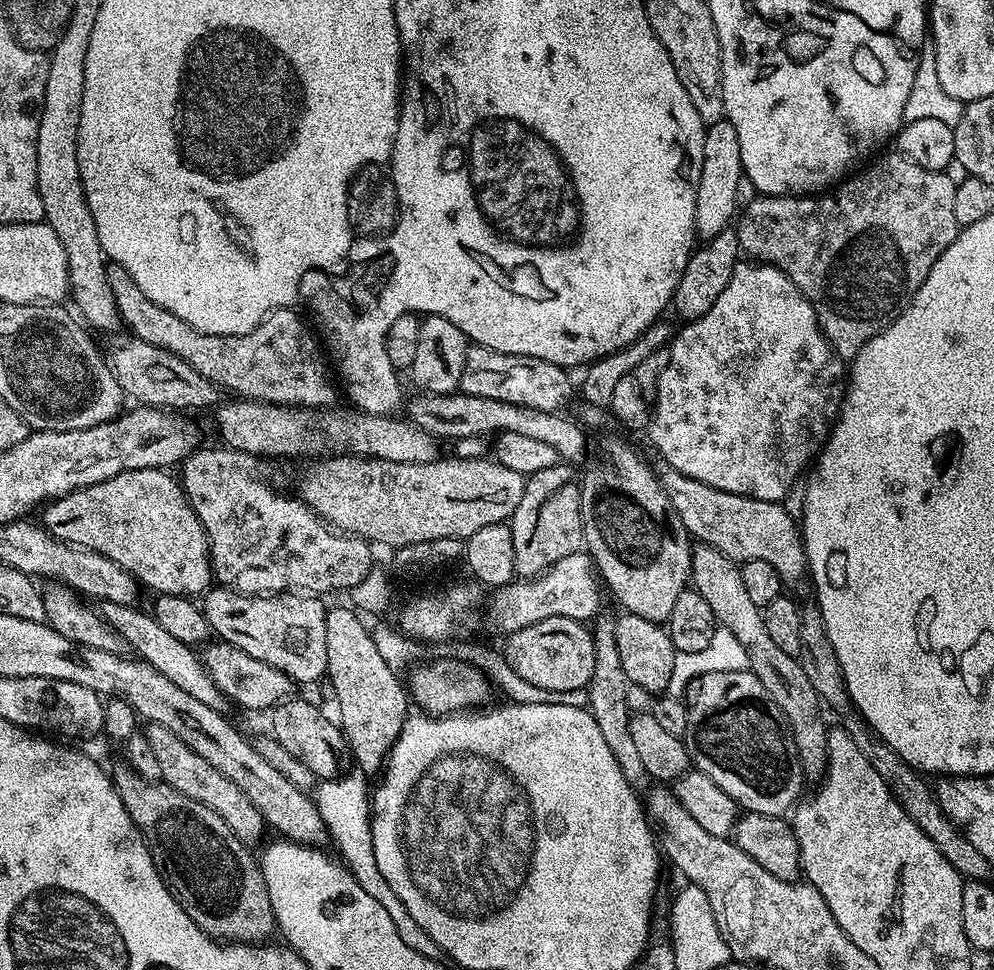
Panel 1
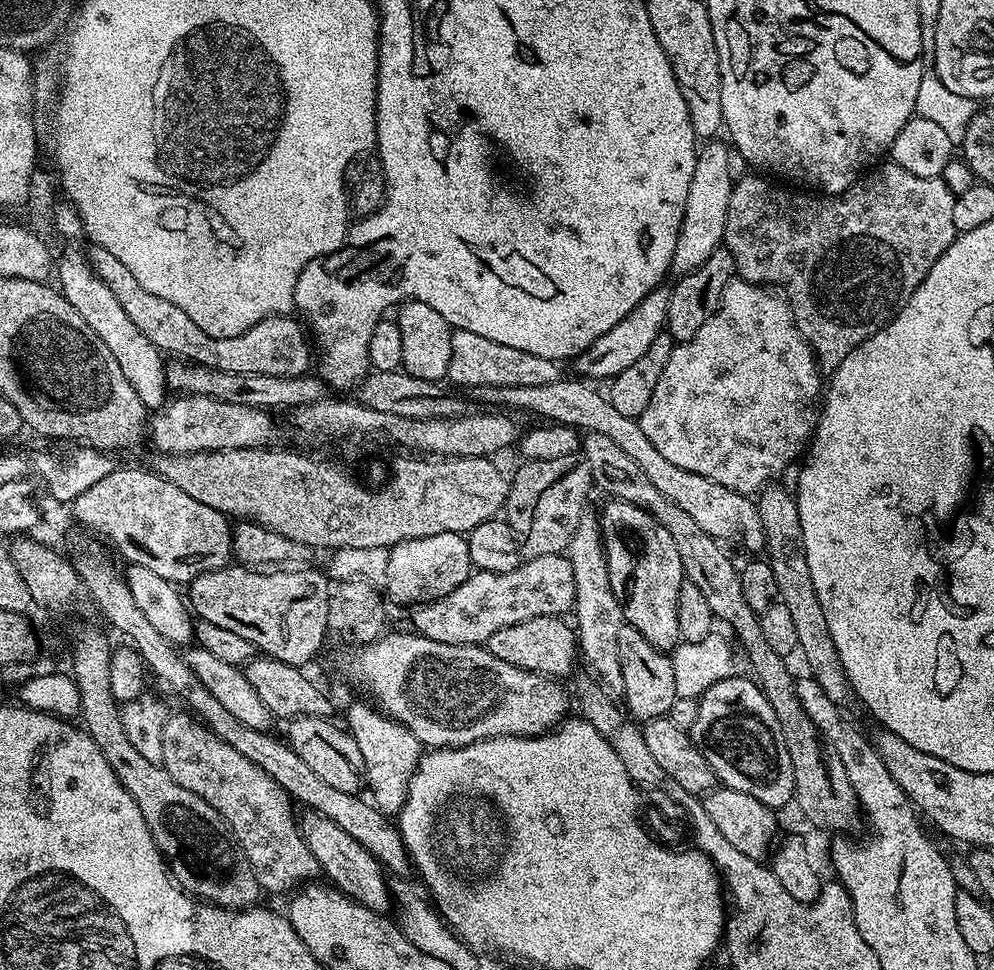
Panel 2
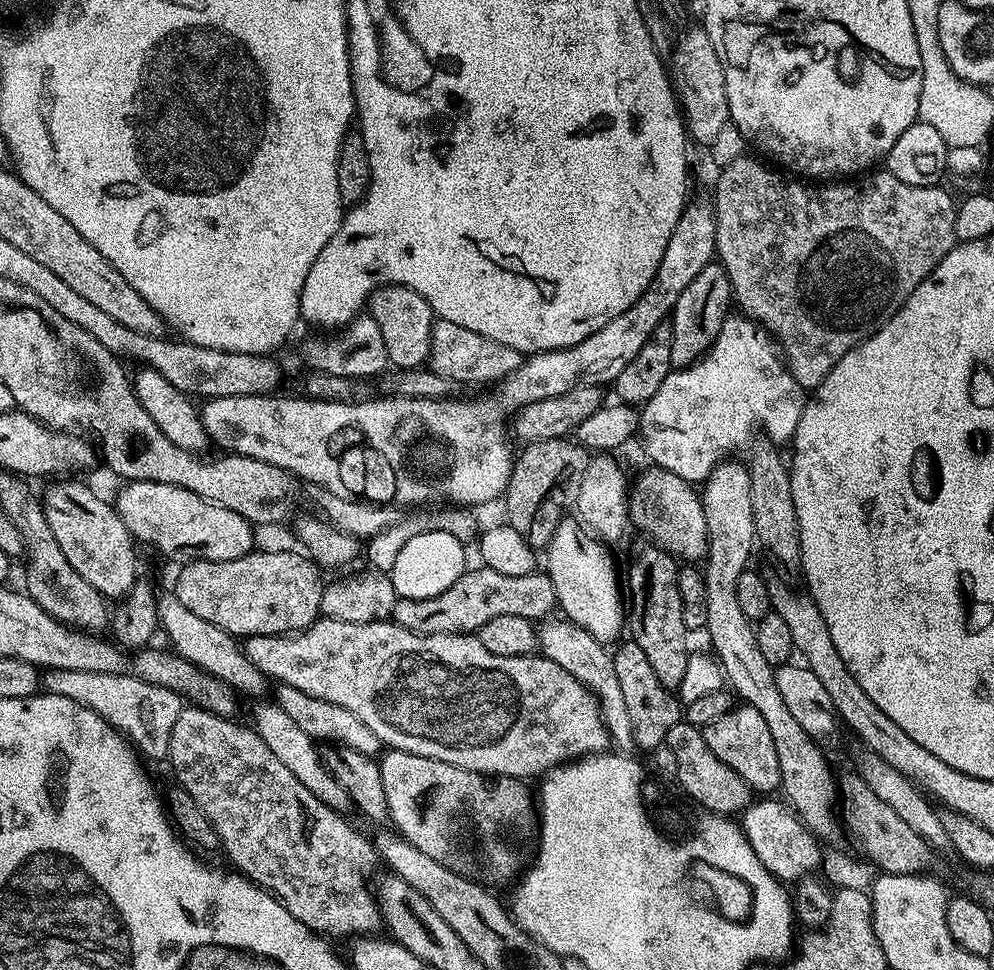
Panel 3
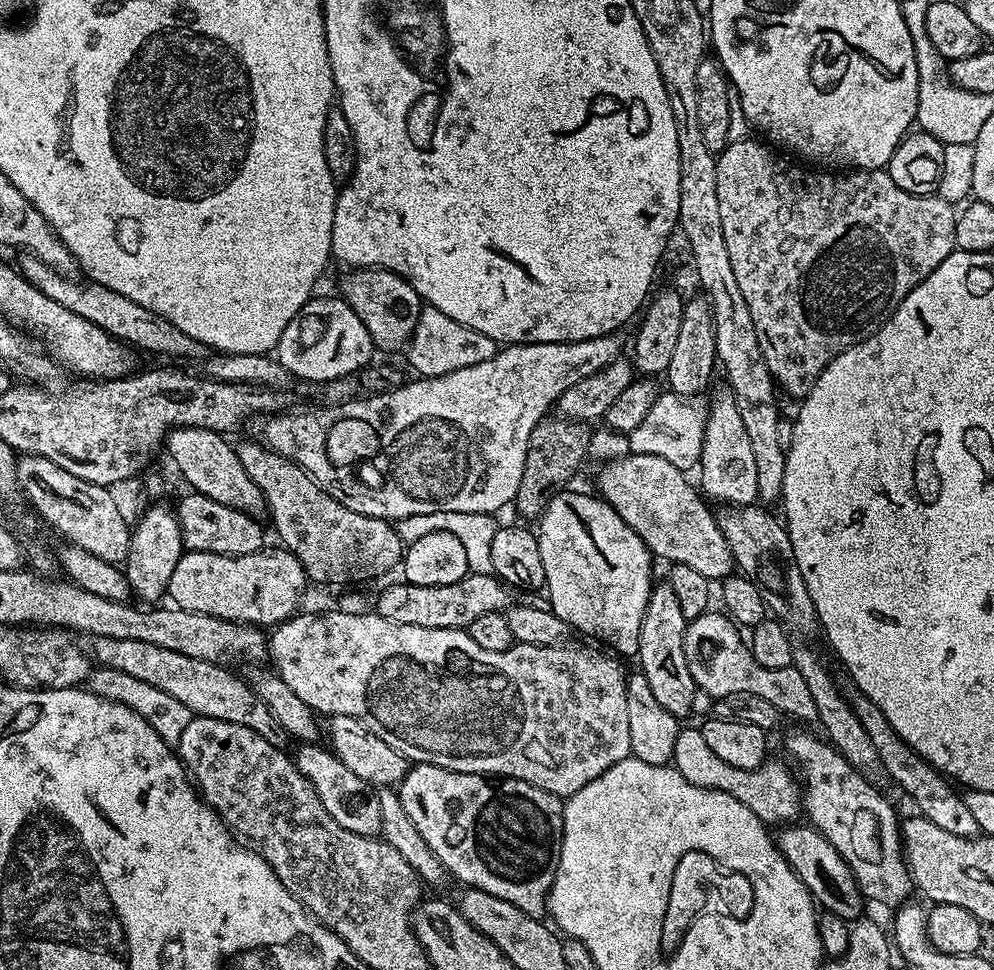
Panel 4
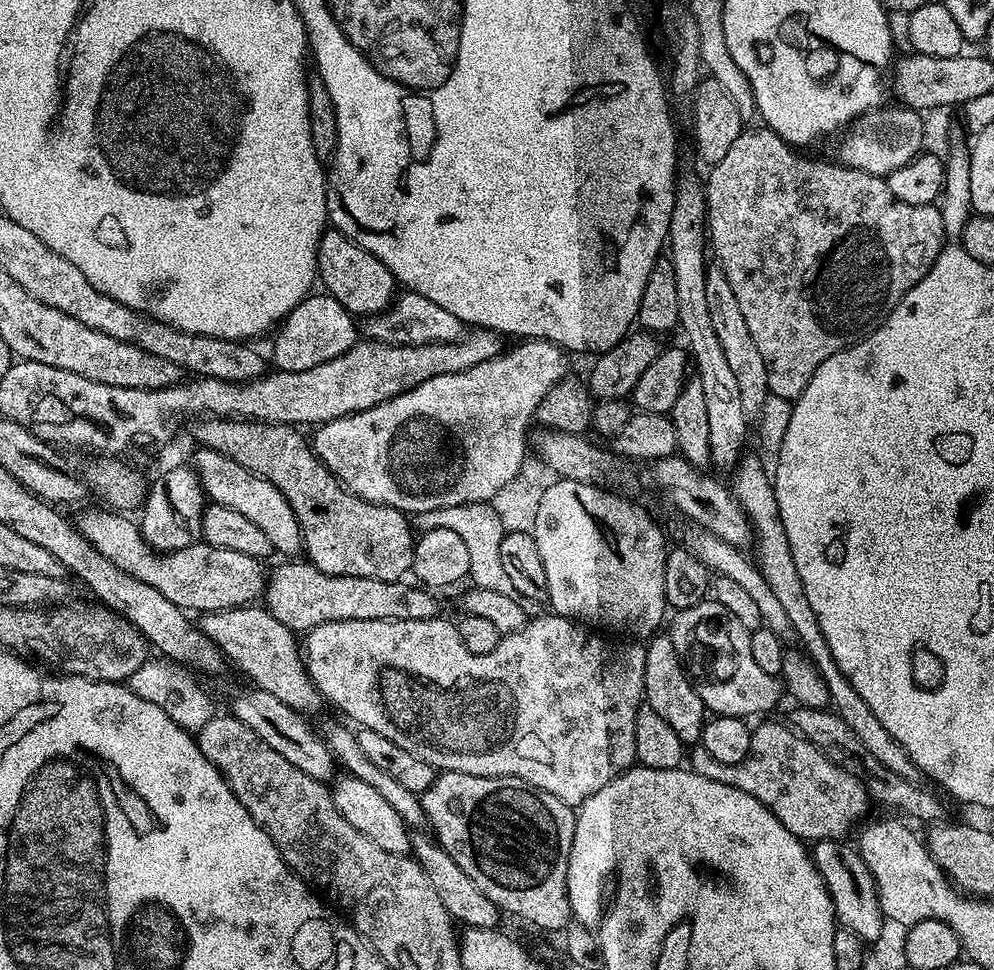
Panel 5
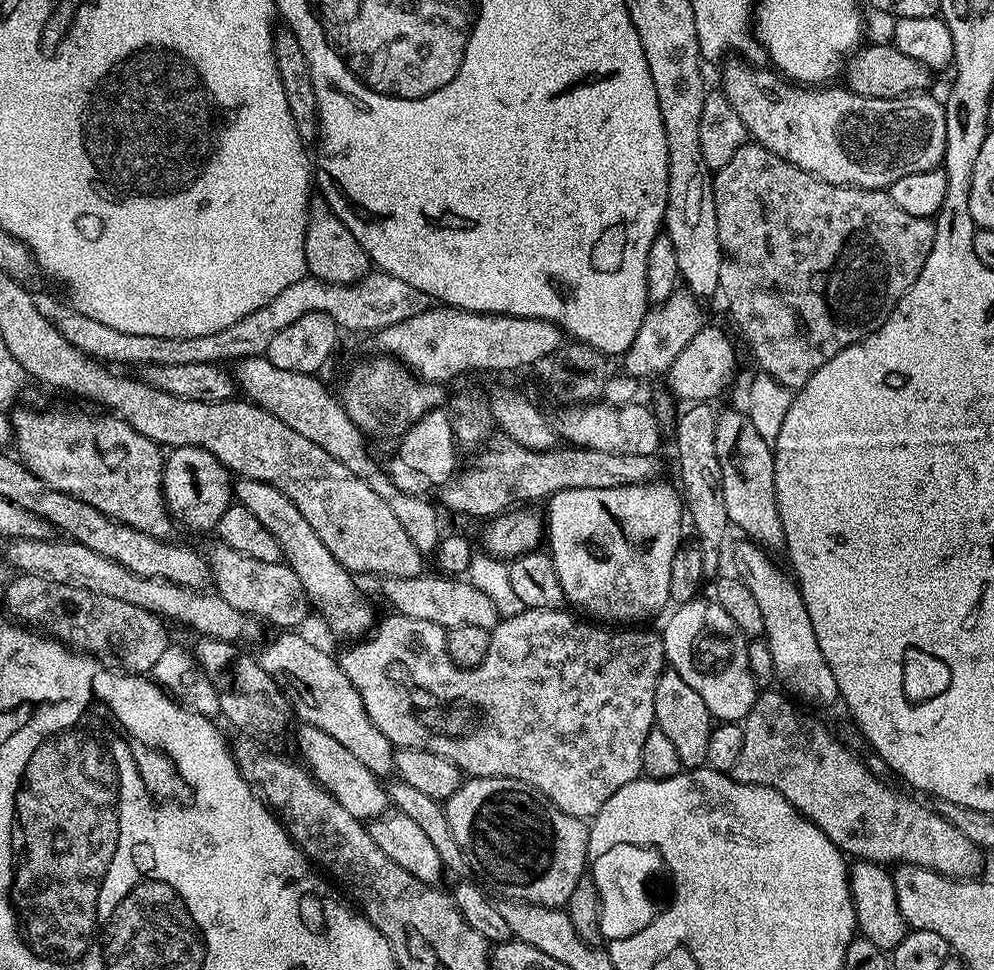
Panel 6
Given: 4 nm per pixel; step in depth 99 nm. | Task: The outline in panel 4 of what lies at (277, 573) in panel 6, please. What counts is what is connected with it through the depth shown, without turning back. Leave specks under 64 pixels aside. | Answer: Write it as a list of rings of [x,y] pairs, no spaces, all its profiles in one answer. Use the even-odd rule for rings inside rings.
[[[477,572],[467,574],[460,581],[452,582],[450,585],[422,586],[407,582],[400,584],[388,584],[380,592],[376,600],[374,611],[376,615],[386,618],[392,624],[402,626],[430,626],[431,628],[463,628],[465,630],[474,622],[474,618],[480,617],[487,612],[504,612],[509,607],[509,589],[495,575],[483,576]]]

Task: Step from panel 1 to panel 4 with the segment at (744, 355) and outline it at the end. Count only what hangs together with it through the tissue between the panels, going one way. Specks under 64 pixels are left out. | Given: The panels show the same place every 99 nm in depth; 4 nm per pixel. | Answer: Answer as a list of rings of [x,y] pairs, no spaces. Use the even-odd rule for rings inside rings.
[[[668,390],[657,395],[654,406],[642,418],[642,423],[628,433],[630,442],[630,453],[654,454],[658,458],[666,458],[670,466],[678,466],[685,470],[695,469],[700,462],[702,444],[704,442],[704,423],[706,421],[706,408],[700,402],[676,396]]]

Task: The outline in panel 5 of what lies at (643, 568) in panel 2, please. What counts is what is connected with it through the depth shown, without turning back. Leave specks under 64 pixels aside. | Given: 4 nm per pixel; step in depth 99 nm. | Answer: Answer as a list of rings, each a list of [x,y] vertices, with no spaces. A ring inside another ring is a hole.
[[[656,634],[646,644],[646,678],[644,698],[647,707],[653,708],[664,721],[678,734],[685,746],[700,744],[700,735],[706,723],[706,709],[702,698],[694,690],[683,663],[674,650],[671,635]]]

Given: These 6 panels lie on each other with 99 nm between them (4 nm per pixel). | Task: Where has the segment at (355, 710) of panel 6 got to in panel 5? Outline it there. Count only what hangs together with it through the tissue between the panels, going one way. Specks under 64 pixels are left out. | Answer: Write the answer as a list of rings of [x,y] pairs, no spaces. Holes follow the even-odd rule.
[[[224,608],[220,612],[201,615],[198,627],[206,634],[206,638],[210,638],[210,642],[214,642],[225,661],[229,665],[237,664],[252,679],[249,681],[255,687],[266,690],[266,694],[274,694],[278,702],[286,702],[286,706],[301,714],[319,710],[322,697],[308,677],[297,633],[282,626],[282,622],[274,619],[267,608]]]

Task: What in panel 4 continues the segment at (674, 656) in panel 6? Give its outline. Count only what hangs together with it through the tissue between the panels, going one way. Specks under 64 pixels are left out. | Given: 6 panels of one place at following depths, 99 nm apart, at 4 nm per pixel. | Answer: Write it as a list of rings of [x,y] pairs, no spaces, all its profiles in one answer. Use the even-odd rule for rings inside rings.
[[[709,610],[698,618],[687,621],[684,629],[684,653],[686,666],[694,678],[697,689],[713,698],[738,694],[750,694],[766,698],[785,717],[793,716],[796,720],[816,720],[814,698],[806,690],[806,678],[798,674],[794,667],[782,670],[766,670],[758,666],[752,657],[752,649],[738,633],[737,625],[723,611]]]

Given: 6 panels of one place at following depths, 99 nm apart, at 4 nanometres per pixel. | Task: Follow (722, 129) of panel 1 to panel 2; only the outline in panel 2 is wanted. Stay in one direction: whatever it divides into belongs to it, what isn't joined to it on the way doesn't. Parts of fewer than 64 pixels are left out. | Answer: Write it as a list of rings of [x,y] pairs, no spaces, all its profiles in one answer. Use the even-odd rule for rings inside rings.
[[[712,138],[699,149],[694,162],[694,178],[690,178],[690,194],[686,194],[686,210],[678,234],[678,246],[674,246],[674,258],[670,269],[679,278],[698,270],[714,250],[724,243],[726,214],[730,210],[730,194],[733,179],[730,174],[730,158],[733,153],[723,139]]]

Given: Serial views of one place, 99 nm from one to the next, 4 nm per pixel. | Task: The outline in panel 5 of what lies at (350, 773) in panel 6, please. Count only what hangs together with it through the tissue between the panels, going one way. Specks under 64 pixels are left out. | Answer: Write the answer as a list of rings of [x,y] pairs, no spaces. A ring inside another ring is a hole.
[[[248,686],[245,692],[240,692],[233,698],[230,712],[238,722],[242,722],[242,726],[250,726],[250,730],[254,730],[254,734],[258,734],[258,738],[262,738],[266,746],[278,750],[278,754],[282,754],[282,758],[286,758],[290,766],[298,766],[302,774],[310,774],[310,778],[321,782],[333,779],[332,752],[321,738],[319,731],[315,727],[310,728],[304,722],[305,717],[290,706],[286,706],[286,702],[278,702],[274,694],[266,694],[266,690]]]

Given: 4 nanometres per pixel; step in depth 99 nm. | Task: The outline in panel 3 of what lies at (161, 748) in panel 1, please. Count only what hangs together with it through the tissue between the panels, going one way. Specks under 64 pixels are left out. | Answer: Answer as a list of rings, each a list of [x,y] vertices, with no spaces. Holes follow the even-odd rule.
[[[185,706],[178,714],[178,722],[174,722],[174,731],[170,734],[170,750],[168,751],[167,763],[172,763],[172,772],[176,775],[176,780],[183,791],[190,794],[190,798],[194,798],[194,802],[198,802],[198,806],[202,810],[202,814],[206,814],[206,818],[212,823],[212,828],[216,832],[219,845],[224,848],[229,858],[233,860],[235,867],[253,884],[259,884],[262,888],[267,888],[277,900],[282,901],[286,906],[286,910],[290,910],[290,914],[294,914],[294,918],[298,918],[298,922],[302,922],[313,932],[318,932],[331,936],[348,936],[355,937],[357,934],[372,934],[381,927],[382,921],[380,911],[376,905],[376,897],[373,889],[364,885],[364,872],[371,870],[375,864],[378,864],[376,854],[376,845],[371,839],[368,840],[360,832],[355,832],[346,821],[343,820],[341,813],[335,808],[326,806],[322,802],[318,802],[318,798],[314,798],[314,794],[310,794],[310,790],[306,790],[306,786],[302,786],[302,782],[298,782],[298,778],[294,778],[294,774],[290,774],[290,770],[284,765],[274,753],[271,752],[270,746],[266,746],[266,742],[262,742],[262,738],[251,727],[243,728],[237,721],[232,718],[216,716],[212,712],[208,712],[204,708],[195,706]]]

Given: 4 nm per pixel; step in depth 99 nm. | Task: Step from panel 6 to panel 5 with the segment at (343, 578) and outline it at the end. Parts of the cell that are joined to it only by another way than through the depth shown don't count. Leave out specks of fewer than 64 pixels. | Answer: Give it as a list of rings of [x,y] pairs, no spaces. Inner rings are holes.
[[[197,447],[195,451],[190,464],[196,469],[204,495],[211,503],[226,506],[254,522],[254,526],[266,536],[275,553],[298,554],[301,551],[303,540],[297,518],[285,496],[272,482],[254,475],[250,470],[246,470],[246,466],[238,466],[234,458],[226,458],[209,448]]]

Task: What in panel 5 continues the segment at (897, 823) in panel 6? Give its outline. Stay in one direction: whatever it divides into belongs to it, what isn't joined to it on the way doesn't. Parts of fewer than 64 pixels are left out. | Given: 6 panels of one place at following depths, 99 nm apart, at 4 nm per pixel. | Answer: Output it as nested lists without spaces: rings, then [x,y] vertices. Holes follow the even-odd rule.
[[[776,720],[752,728],[750,754],[742,762],[723,764],[710,758],[702,746],[696,746],[690,752],[690,767],[706,778],[714,778],[714,782],[746,790],[746,794],[769,808],[790,834],[805,842],[844,838],[848,820],[858,819],[870,805],[862,781],[839,764],[830,762],[826,754],[819,752],[795,728]]]

